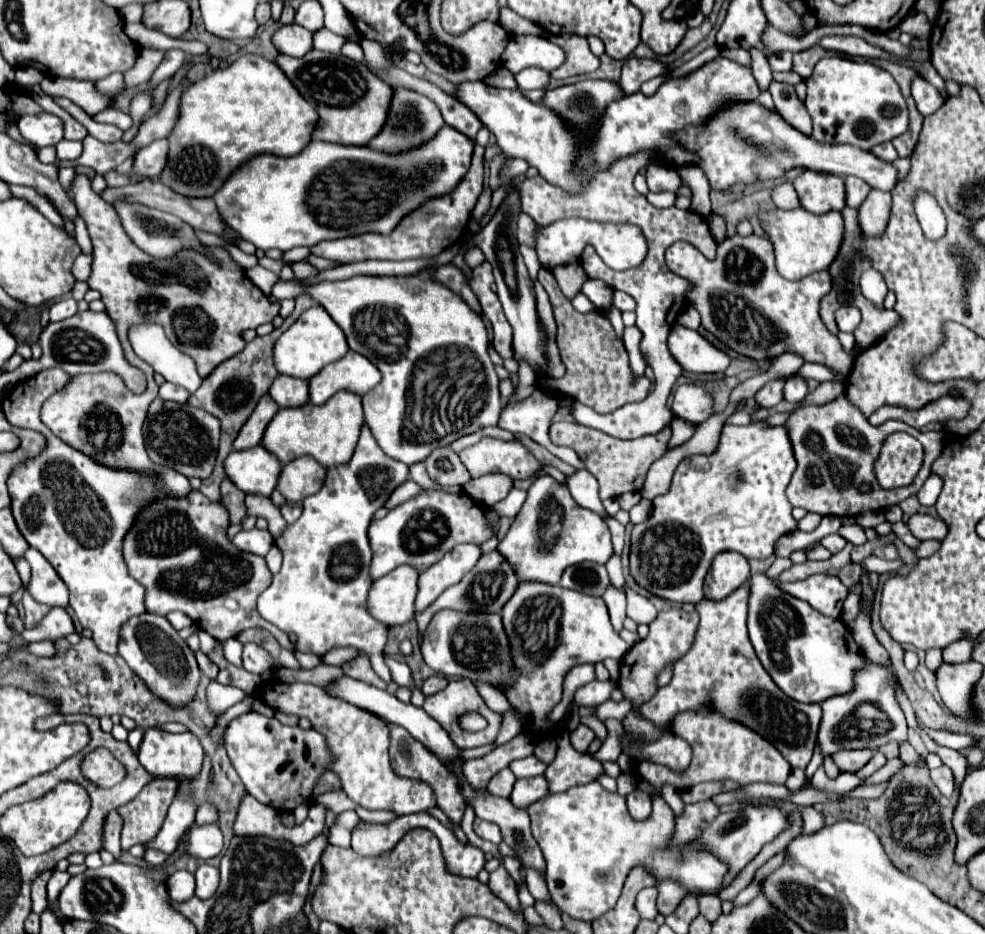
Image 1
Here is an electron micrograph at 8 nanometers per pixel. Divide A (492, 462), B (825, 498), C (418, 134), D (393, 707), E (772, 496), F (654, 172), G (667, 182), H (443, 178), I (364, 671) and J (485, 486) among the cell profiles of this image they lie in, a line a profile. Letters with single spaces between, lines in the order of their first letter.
A
B
C
D
E
F G
H
I
J

